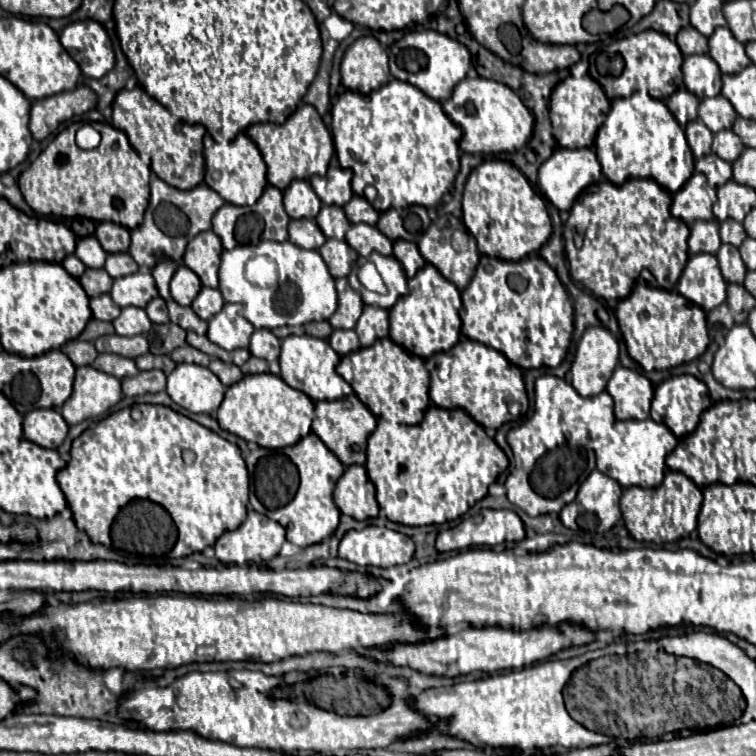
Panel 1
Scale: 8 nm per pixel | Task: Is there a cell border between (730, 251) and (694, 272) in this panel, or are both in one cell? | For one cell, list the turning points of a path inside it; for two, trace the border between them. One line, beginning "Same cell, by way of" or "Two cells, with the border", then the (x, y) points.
Two cells, with the border (716, 255), (717, 261), (720, 265), (722, 276), (724, 277), (724, 280), (728, 283)

